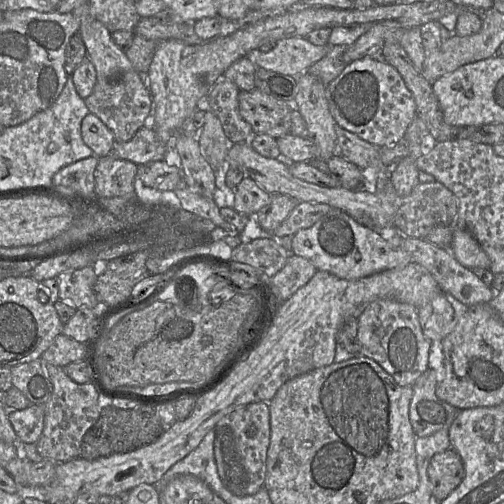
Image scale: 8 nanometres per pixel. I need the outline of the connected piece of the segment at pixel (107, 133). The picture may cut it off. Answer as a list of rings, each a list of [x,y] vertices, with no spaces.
[[[89,113],[81,122],[81,136],[94,156],[108,156],[114,144],[112,131],[94,114]]]

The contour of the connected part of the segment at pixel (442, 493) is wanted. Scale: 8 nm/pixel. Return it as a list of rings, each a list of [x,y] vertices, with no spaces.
[[[451,447],[435,454],[430,460],[428,476],[435,500],[440,502],[446,499],[465,476],[461,457]]]

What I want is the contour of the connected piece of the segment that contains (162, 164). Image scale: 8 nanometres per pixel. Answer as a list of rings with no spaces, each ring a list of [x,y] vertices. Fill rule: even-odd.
[[[164,160],[138,166],[137,177],[145,186],[157,190],[174,191],[183,181],[180,168],[170,166]]]

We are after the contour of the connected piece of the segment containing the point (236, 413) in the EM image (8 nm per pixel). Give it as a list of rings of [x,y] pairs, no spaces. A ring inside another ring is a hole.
[[[269,402],[237,407],[219,420],[214,430],[214,456],[223,485],[236,496],[256,494],[264,486],[267,473],[266,459],[271,435]]]

